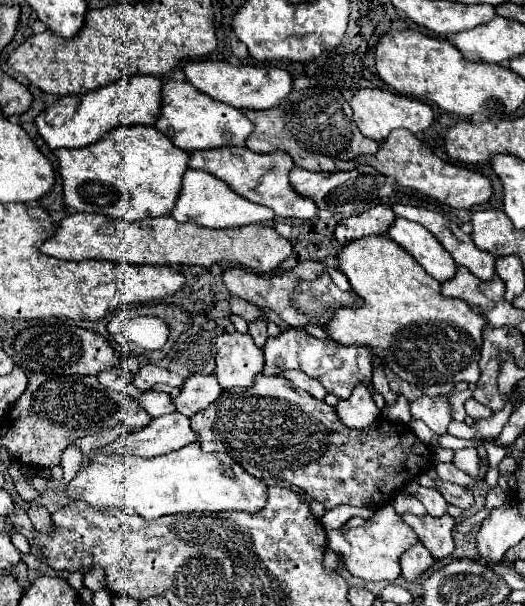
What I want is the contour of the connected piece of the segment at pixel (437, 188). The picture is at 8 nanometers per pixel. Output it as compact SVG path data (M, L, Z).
M406 129L392 131L390 137L380 145L380 151L376 155L360 155L354 159L354 165L370 165L376 171L380 171L382 175L392 177L398 185L420 191L444 205L456 207L456 209L468 209L474 205L482 205L492 197L492 185L490 185L488 177L484 177L478 171L470 171L460 165L442 161L438 155L432 153L430 147L426 147L422 141L418 141Z

